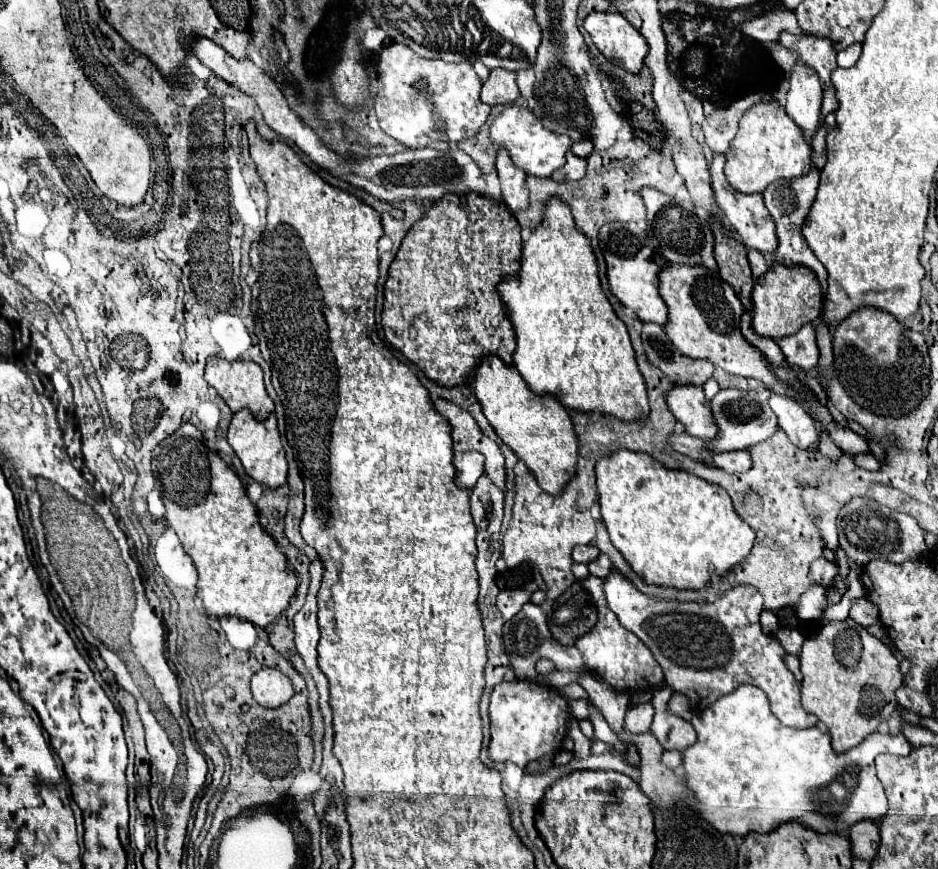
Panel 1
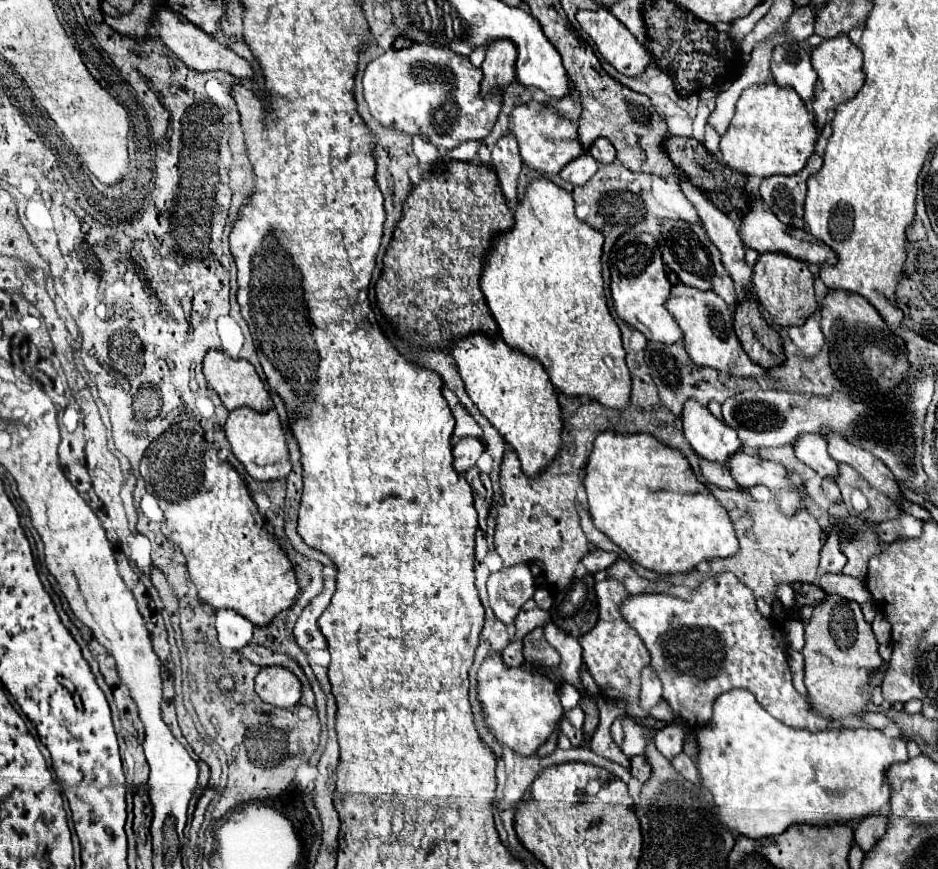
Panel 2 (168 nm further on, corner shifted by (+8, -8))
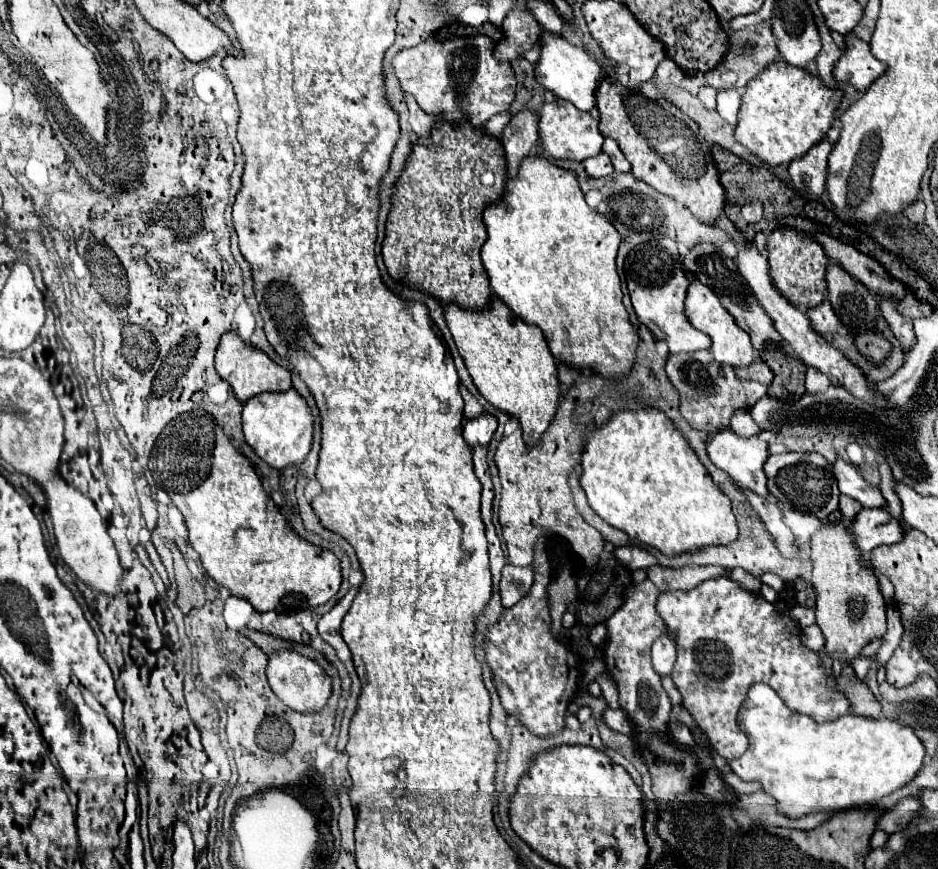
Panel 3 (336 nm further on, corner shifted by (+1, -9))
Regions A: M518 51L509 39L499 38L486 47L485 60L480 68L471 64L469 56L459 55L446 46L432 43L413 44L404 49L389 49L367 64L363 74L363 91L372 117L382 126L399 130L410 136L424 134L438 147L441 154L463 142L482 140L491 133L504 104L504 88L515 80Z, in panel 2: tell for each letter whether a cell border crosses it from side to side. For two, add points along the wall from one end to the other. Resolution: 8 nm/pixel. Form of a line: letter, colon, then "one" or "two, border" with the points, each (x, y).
A: two, border (480, 67), (483, 73), (480, 83), (481, 90), (486, 93), (495, 85), (502, 89)

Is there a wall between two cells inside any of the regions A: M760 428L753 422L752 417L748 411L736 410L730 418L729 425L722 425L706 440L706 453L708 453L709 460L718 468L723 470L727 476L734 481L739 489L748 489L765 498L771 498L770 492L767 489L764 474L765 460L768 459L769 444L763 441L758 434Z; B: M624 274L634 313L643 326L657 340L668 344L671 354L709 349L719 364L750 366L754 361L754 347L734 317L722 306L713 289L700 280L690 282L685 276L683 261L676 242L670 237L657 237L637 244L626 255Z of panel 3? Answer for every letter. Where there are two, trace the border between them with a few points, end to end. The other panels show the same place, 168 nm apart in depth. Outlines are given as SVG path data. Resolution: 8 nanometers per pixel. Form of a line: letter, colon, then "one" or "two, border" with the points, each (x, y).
A: two, border (729, 425), (738, 435), (746, 437), (752, 434), (757, 435)
B: two, border (691, 282), (685, 293), (682, 311), (687, 320), (710, 341), (709, 348)

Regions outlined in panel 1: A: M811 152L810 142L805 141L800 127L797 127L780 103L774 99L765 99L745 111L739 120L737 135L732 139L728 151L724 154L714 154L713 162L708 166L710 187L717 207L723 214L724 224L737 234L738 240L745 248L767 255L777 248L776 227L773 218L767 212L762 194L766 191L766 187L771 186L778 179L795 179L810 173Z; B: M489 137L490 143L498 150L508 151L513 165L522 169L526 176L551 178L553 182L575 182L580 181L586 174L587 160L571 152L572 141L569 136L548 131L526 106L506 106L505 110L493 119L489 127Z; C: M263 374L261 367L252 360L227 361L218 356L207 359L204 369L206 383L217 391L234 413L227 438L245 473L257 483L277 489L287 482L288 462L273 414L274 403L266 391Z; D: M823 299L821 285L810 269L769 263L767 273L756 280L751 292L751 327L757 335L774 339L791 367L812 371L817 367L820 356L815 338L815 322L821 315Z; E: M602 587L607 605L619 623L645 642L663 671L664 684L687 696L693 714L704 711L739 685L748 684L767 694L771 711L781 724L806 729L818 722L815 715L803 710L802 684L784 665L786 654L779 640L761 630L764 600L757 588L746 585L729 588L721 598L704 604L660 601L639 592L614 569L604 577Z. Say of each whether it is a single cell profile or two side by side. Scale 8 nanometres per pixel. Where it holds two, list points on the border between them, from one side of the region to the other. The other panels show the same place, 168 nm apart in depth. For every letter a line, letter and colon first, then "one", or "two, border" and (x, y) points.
A: two, border (724, 154), (723, 174), (726, 180), (737, 191), (745, 194), (761, 194)
B: two, border (570, 150), (565, 154), (565, 162), (550, 177)
C: two, border (234, 414), (241, 408), (246, 408), (258, 420), (263, 420), (269, 414), (272, 414)
D: two, border (814, 323), (806, 323), (792, 334), (779, 338), (776, 341)
E: one

